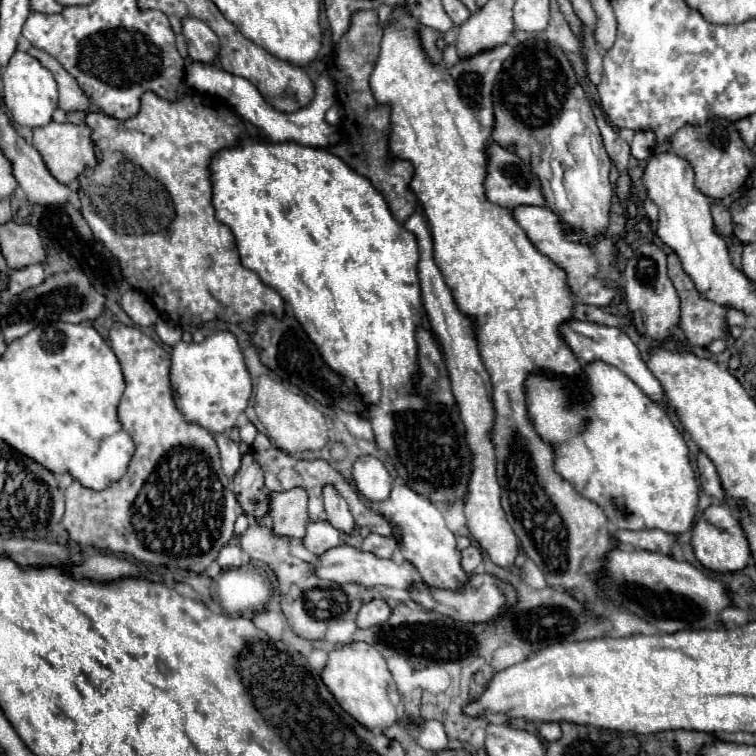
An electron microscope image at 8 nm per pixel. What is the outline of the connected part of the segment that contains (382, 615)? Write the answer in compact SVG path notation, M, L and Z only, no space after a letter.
M371 599L369 603L365 603L357 615L357 625L367 629L373 625L381 625L385 623L385 619L389 619L391 615L391 607L387 605L385 599Z

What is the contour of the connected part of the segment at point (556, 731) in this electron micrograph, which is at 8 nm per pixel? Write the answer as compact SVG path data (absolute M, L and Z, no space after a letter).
M541 723L539 733L541 733L541 737L543 737L545 741L553 741L553 739L559 739L559 737L561 737L559 723Z

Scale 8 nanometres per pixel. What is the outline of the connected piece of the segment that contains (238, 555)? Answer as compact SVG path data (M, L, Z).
M225 545L225 547L221 549L217 561L219 561L219 565L221 565L223 569L227 569L227 567L241 567L241 565L243 565L243 551L241 551L241 547Z

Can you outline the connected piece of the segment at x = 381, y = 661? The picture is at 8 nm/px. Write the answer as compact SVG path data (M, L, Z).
M349 643L329 651L321 679L337 699L339 707L353 715L353 719L357 719L363 727L371 731L381 727L387 729L399 721L397 705L401 703L401 695L387 669L385 657L375 647L369 647L367 643Z

